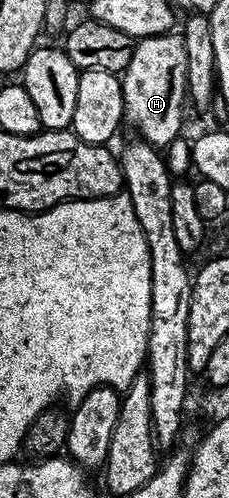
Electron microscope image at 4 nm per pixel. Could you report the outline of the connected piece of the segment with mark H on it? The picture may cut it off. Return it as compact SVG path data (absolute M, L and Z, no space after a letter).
M172 32L170 34L158 34L157 36L149 36L148 38L138 39L134 43L135 51L129 60L126 70L122 71L121 81L123 83L123 113L125 115L126 125L132 126L136 130L138 137L144 142L148 142L151 146L156 148L166 148L175 138L180 137L183 126L183 102L185 106L185 99L187 98L187 69L185 68L185 44L183 43L183 35L179 32Z

